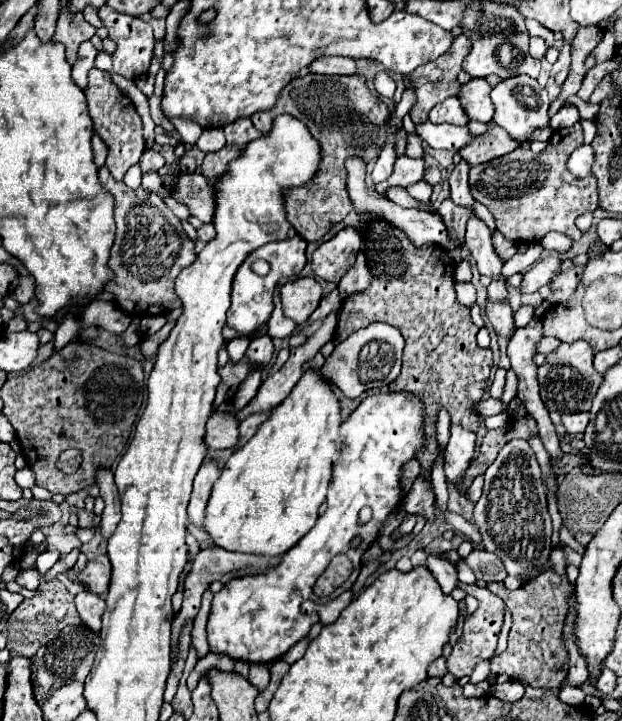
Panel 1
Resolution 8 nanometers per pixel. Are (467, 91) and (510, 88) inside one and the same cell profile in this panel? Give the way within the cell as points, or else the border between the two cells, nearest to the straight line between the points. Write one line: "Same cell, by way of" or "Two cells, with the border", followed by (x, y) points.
Two cells, with the border (492, 88), (490, 98), (495, 108), (492, 122)

